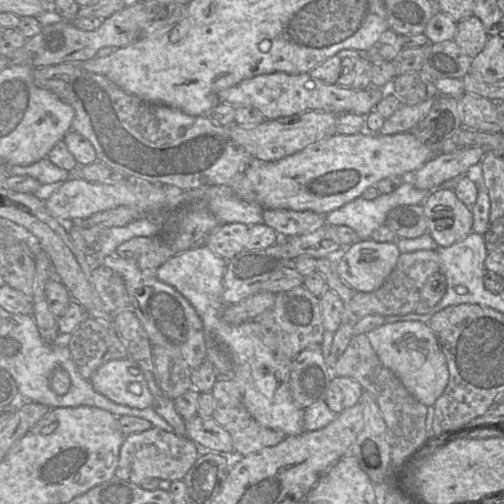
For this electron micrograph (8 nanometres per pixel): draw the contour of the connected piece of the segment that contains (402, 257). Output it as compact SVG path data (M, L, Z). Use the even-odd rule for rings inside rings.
M418 250L400 253L396 266L383 285L370 293L355 292L353 297L344 303L342 323L355 324L368 315L403 316L414 313L414 308L421 301L421 290L427 279L440 272L440 258L434 250Z

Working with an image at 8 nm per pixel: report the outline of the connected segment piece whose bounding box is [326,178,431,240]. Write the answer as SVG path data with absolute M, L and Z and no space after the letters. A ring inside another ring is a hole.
M405 178L402 184L390 193L380 193L372 200L360 196L329 212L326 214L326 223L332 226L348 226L355 231L360 240L367 240L378 227L385 224L390 210L401 205L422 204L430 192L416 188L409 178Z

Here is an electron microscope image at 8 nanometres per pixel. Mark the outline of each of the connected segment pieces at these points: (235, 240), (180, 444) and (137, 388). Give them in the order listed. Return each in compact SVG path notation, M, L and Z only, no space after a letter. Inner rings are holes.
M243 223L220 224L211 231L206 245L217 256L228 261L245 249L249 226Z
M152 427L125 437L119 452L115 477L136 485L146 479L176 481L183 480L201 454L203 446L197 445L187 436L179 436L160 428Z
M129 357L104 363L89 381L98 393L115 403L138 409L152 407L153 396L143 371Z

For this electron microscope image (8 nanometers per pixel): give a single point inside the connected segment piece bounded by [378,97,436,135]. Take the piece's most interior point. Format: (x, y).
(407, 116)

